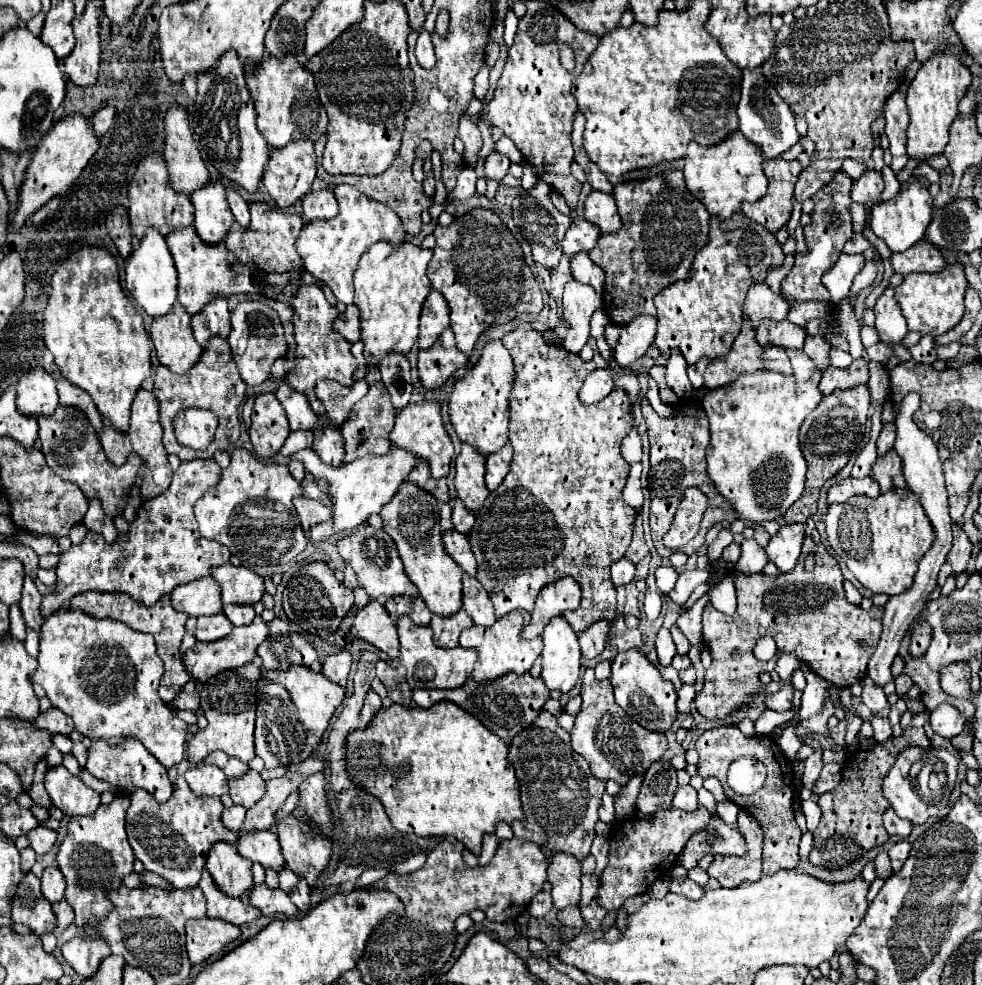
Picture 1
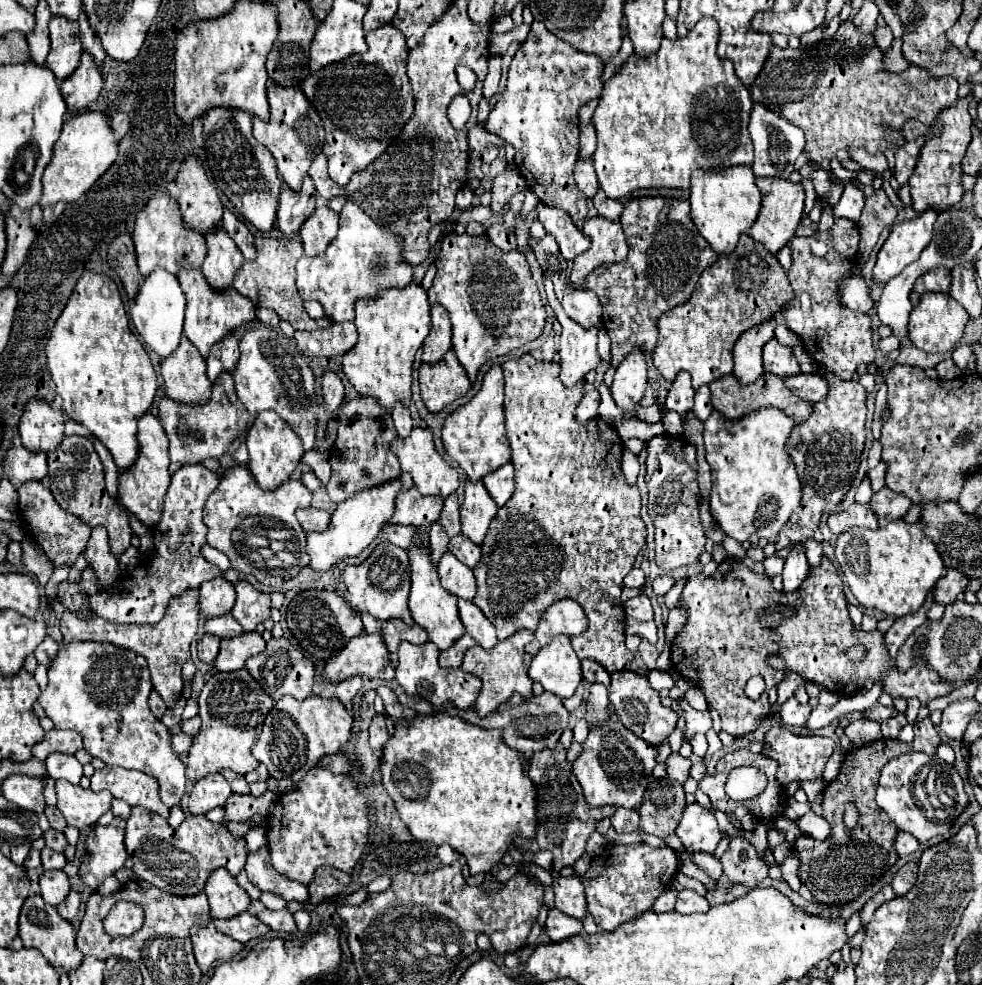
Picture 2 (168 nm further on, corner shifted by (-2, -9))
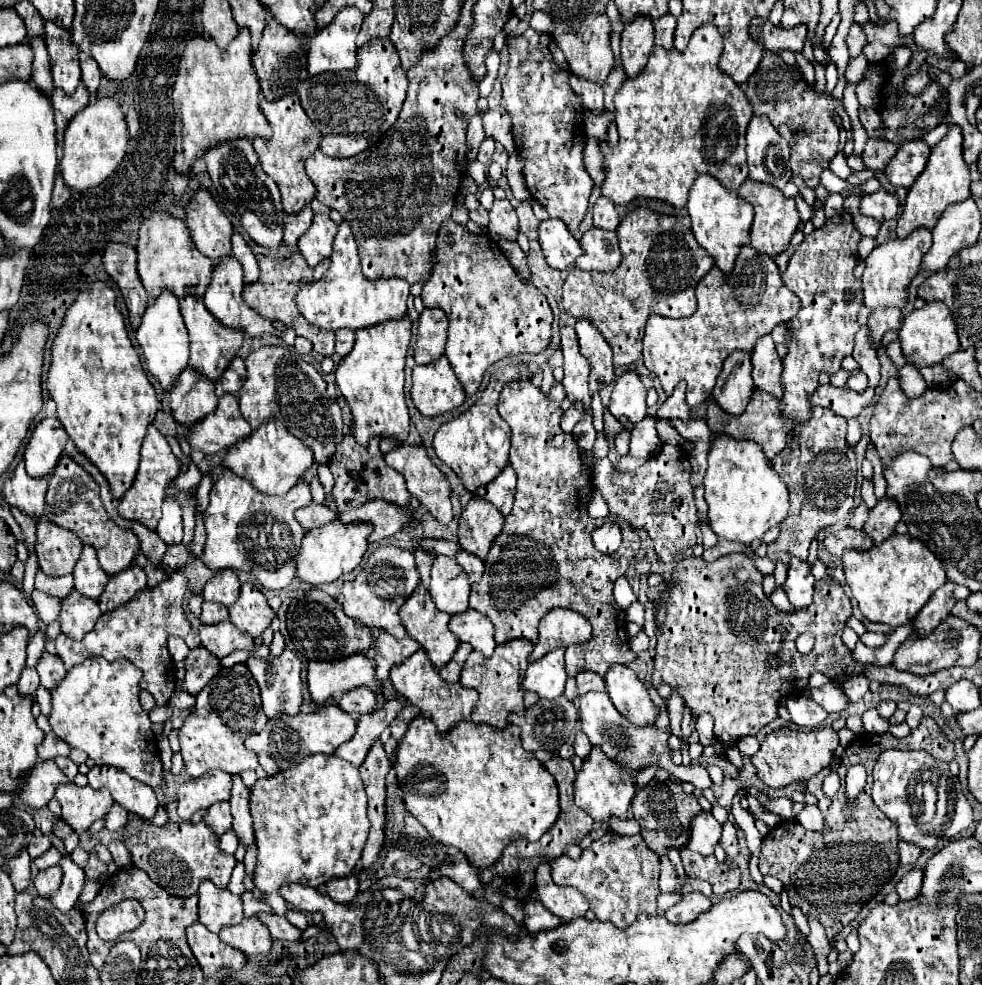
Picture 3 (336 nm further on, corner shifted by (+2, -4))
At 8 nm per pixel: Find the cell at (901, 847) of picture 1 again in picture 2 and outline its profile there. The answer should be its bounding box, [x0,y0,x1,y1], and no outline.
[893,862,917,896]

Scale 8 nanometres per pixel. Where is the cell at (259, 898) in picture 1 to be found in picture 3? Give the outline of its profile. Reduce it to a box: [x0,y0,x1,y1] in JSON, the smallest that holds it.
[257,913,301,941]

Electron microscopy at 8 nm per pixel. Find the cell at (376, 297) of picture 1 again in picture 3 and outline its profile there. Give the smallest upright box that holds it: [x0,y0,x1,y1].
[335,315,413,445]

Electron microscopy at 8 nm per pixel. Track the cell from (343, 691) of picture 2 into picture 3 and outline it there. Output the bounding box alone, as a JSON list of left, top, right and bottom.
[339,685,375,715]

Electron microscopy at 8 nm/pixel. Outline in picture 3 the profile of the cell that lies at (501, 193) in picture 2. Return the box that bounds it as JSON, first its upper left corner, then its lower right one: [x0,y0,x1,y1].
[487,199,517,239]

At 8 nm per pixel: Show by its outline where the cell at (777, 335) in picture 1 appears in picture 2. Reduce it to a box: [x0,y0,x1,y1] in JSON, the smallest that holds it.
[763,338,801,378]

